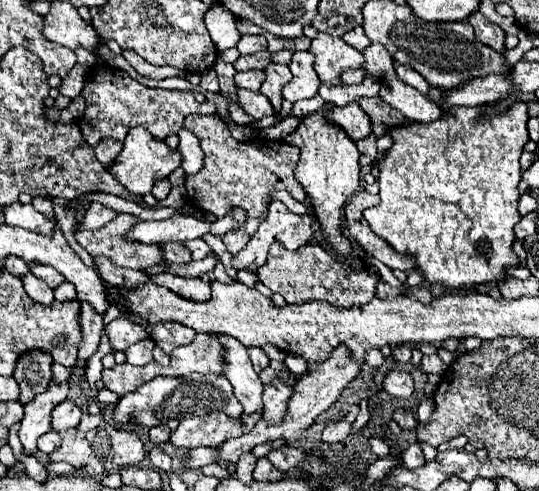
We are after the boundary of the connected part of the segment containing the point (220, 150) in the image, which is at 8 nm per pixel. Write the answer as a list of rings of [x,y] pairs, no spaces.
[[[187,115],[185,129],[189,129],[203,149],[203,169],[195,175],[187,175],[185,191],[187,201],[201,209],[211,211],[217,217],[223,217],[231,205],[239,205],[247,209],[247,225],[239,229],[239,233],[231,233],[231,237],[223,237],[223,243],[229,253],[237,255],[249,241],[249,237],[255,233],[261,221],[267,216],[271,191],[283,189],[291,193],[297,201],[305,201],[307,193],[303,185],[295,179],[293,171],[299,163],[299,149],[285,143],[285,141],[267,141],[267,139],[251,139],[251,141],[237,141],[231,137],[229,129],[221,121],[219,115]]]

